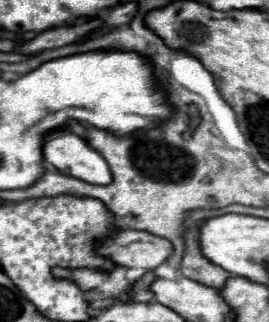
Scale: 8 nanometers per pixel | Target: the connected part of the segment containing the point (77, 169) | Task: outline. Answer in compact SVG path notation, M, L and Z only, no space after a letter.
M58 130L46 136L44 160L54 164L60 172L90 184L110 184L112 172L108 162L70 130Z

